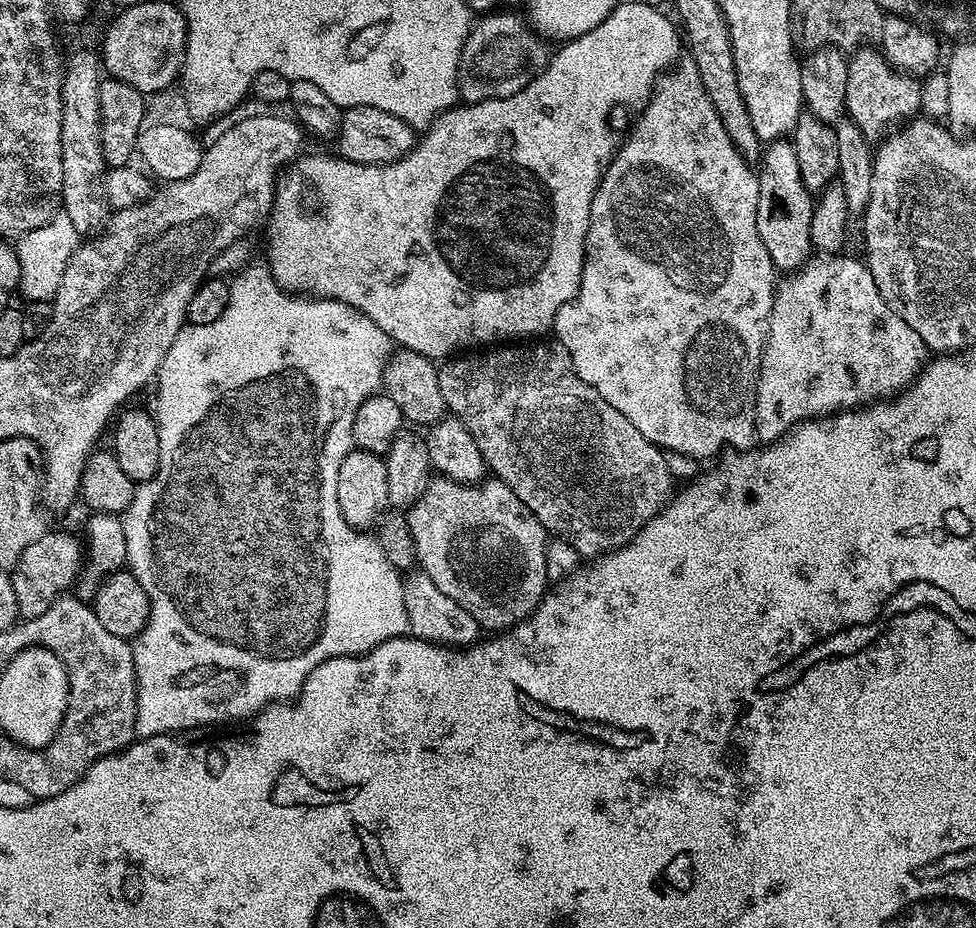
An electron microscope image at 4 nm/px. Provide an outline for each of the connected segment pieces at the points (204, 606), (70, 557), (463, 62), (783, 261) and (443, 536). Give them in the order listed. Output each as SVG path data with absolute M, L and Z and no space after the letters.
M245 267L235 273L230 280L230 303L226 305L226 311L222 318L214 322L206 322L206 326L185 323L183 328L178 330L178 338L166 350L166 358L160 363L158 381L160 385L156 388L156 408L154 415L158 426L158 446L160 447L160 465L154 474L154 478L137 483L136 496L130 502L130 506L122 514L124 529L126 530L126 550L128 551L127 567L132 576L138 578L142 590L150 598L150 618L146 626L135 637L132 644L132 657L134 658L134 670L136 671L136 734L137 737L163 736L165 734L184 734L189 730L200 730L205 726L224 726L227 720L247 721L273 702L288 702L299 696L300 687L306 682L306 678L322 662L326 662L335 656L362 656L364 653L376 648L382 642L386 642L395 636L405 635L409 631L408 615L406 614L406 598L404 597L404 581L401 573L382 554L382 546L378 546L375 538L368 540L363 531L351 528L338 506L338 470L342 462L353 451L354 441L352 438L352 427L354 418L358 414L358 406L366 398L377 395L384 383L384 367L390 363L390 357L394 351L394 342L382 331L377 324L366 314L362 314L354 306L338 300L321 300L319 298L301 298L296 294L289 294L279 288L276 280L268 273L267 267L252 268Z
M48 530L45 531L38 542L30 542L30 546L26 546L26 550L22 550L18 562L10 572L20 612L19 615L23 619L29 620L30 618L38 618L38 614L46 614L46 610L50 610L52 603L59 596L65 595L75 585L81 575L83 563L84 548L79 535L71 536L68 532L52 532L52 530Z
M505 10L488 14L468 33L460 55L458 96L463 103L477 104L496 96L512 96L542 72L550 59L550 48L539 35L534 34L523 19L511 16Z
M771 141L763 151L758 168L758 232L772 258L772 264L782 272L793 272L807 263L812 252L810 219L815 208L811 192L802 182L797 152L791 141Z
M447 476L429 479L420 499L407 509L410 534L416 543L419 567L442 594L454 598L462 610L471 614L481 629L496 634L517 622L528 619L544 599L550 581L546 574L546 550L550 533L538 522L536 515L506 486L495 478L478 484L460 484Z

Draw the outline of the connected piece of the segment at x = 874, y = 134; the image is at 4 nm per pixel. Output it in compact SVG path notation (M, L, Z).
M861 46L851 53L848 61L844 107L864 137L869 142L876 142L889 130L903 125L921 111L920 86L921 81L917 77L896 71L879 47Z

